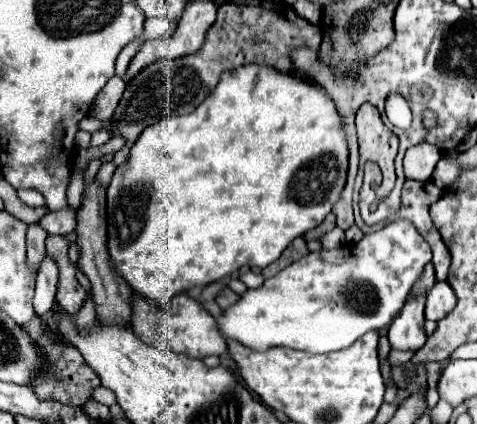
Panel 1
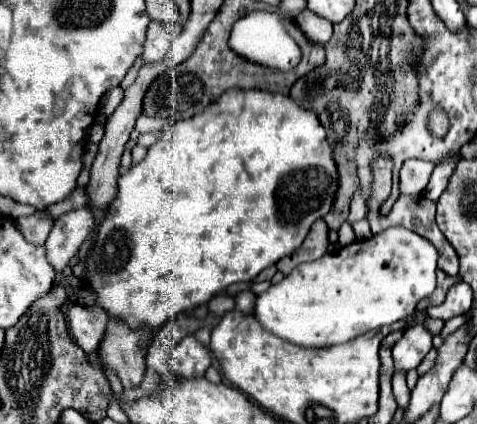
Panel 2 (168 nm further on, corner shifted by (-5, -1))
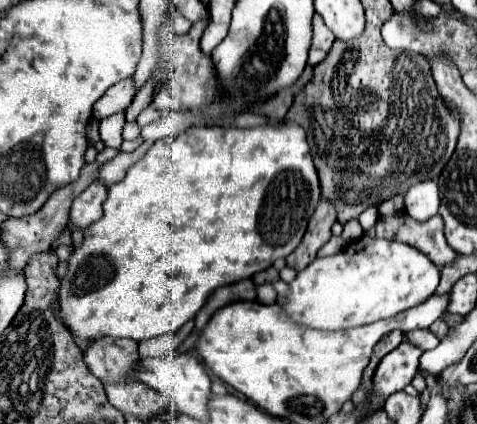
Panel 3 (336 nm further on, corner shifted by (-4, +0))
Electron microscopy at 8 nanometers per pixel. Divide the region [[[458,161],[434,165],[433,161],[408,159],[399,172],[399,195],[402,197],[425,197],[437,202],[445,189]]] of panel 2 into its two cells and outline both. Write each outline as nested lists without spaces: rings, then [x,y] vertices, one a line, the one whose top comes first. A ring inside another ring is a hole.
[[[405,160],[397,181],[399,195],[402,197],[420,197],[429,183],[433,169],[435,169],[433,161]]]
[[[449,161],[435,165],[435,169],[430,175],[429,183],[427,183],[427,187],[425,187],[425,191],[421,196],[425,197],[426,200],[437,202],[441,194],[447,189],[449,178],[457,163],[458,161]]]

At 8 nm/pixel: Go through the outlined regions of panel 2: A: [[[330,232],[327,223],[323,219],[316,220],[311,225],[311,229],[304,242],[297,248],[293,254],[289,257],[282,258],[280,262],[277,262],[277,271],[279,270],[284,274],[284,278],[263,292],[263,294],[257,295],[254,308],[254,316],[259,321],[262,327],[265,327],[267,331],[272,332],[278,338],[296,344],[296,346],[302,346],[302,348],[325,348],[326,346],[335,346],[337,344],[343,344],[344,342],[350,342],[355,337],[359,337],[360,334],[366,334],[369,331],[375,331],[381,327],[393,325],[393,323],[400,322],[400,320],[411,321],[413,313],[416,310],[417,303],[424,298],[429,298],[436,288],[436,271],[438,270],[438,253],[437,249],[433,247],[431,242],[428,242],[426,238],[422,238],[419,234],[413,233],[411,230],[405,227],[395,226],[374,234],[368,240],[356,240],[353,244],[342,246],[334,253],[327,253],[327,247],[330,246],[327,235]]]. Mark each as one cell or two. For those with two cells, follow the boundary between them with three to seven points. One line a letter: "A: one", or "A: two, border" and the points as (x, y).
A: two, border (326, 253), (317, 259), (305, 261), (297, 265), (285, 275)

